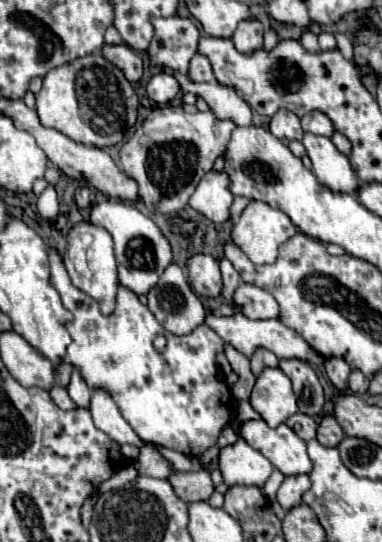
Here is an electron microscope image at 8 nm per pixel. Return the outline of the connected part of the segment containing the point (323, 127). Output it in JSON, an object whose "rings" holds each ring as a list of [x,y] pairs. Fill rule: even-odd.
{"rings":[[[309,112],[307,116],[303,116],[301,126],[303,126],[303,130],[319,134],[319,136],[331,136],[333,134],[331,120],[321,112]]]}

